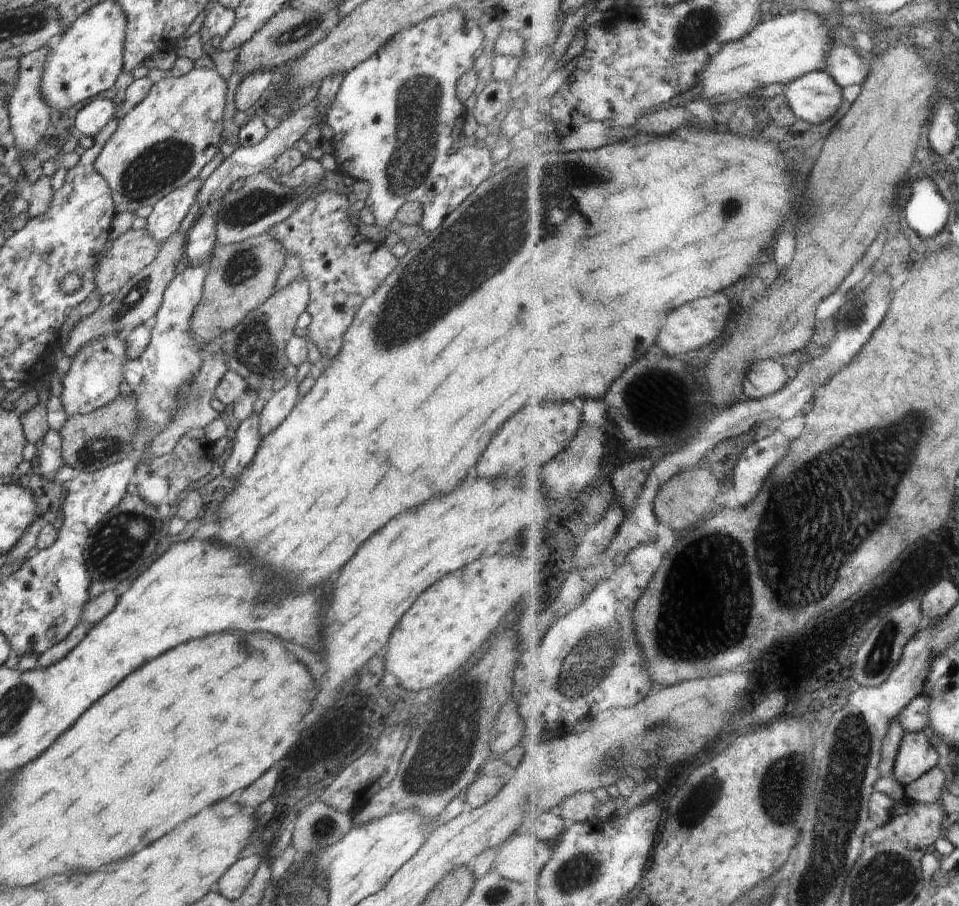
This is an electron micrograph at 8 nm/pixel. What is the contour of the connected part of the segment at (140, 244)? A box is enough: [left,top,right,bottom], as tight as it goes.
[95,229,164,295]

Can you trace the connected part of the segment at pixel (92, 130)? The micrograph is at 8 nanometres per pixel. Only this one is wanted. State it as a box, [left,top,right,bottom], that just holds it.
[74,98,117,137]

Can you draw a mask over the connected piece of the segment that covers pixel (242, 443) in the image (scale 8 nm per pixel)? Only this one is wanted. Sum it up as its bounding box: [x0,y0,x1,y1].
[222,413,261,481]

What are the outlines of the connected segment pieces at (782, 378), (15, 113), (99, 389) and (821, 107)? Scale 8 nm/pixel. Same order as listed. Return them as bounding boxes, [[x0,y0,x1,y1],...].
[[744,359,792,399],[7,46,51,154],[60,334,129,417],[785,70,844,127]]

